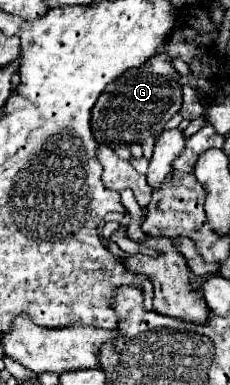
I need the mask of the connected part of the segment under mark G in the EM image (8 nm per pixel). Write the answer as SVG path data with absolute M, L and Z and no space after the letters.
M162 55L150 57L142 67L130 69L112 81L98 97L92 115L98 115L96 141L100 145L128 147L132 143L142 143L148 137L162 133L168 119L172 119L182 105L182 87L176 83L176 69Z

